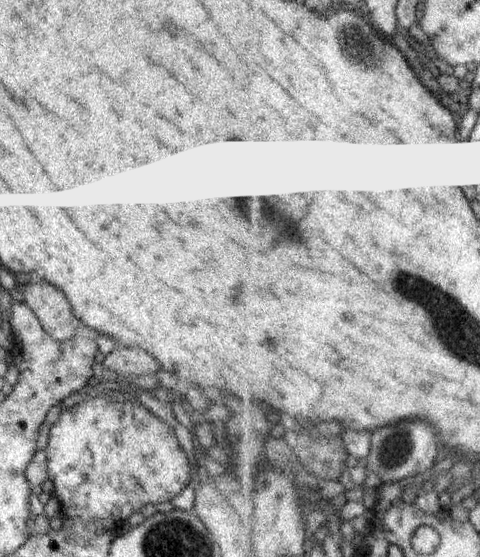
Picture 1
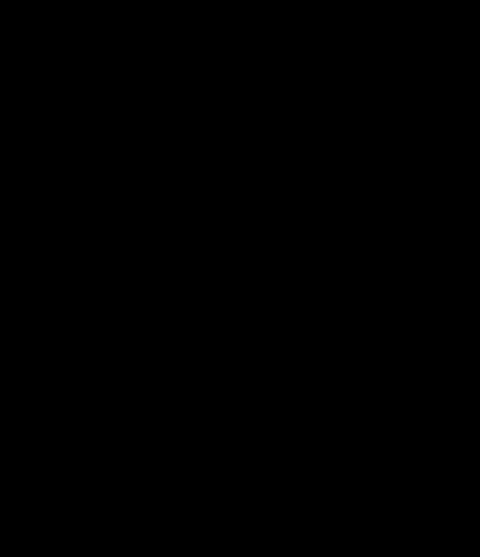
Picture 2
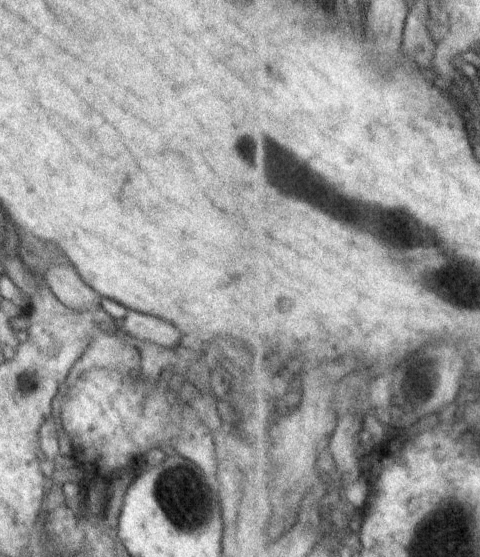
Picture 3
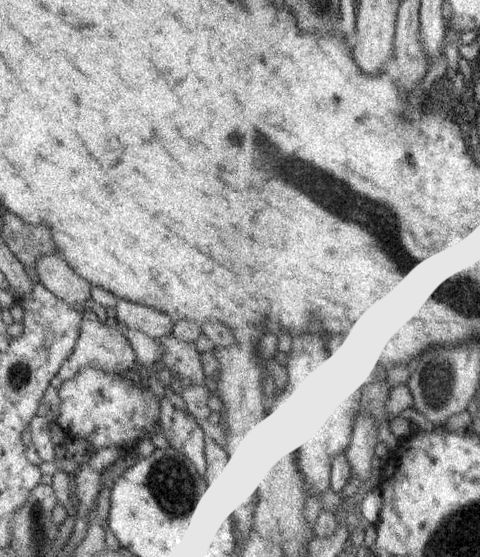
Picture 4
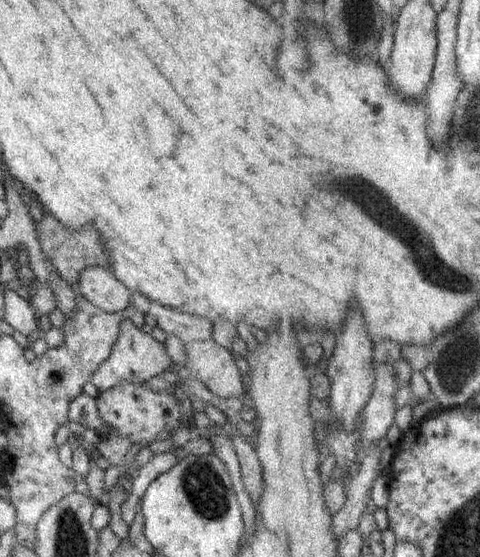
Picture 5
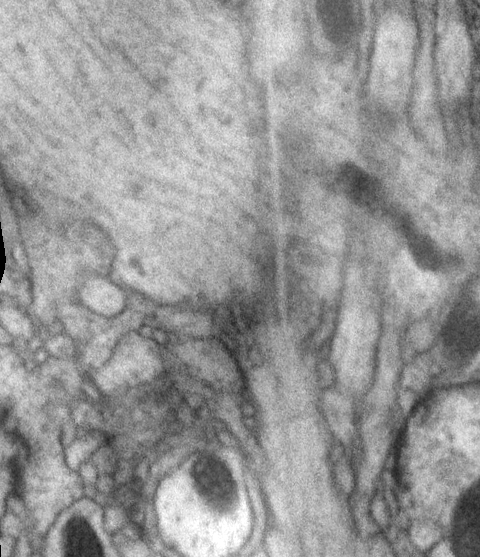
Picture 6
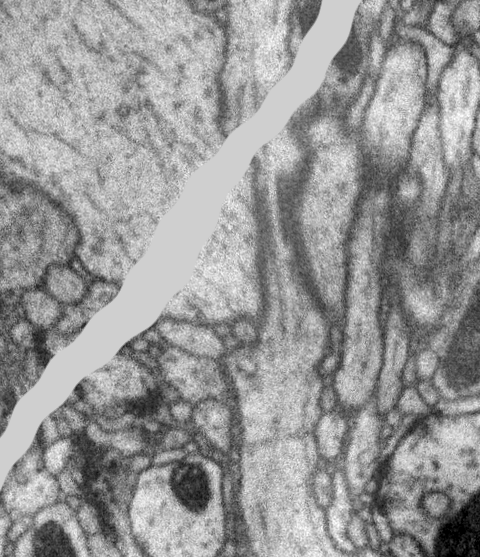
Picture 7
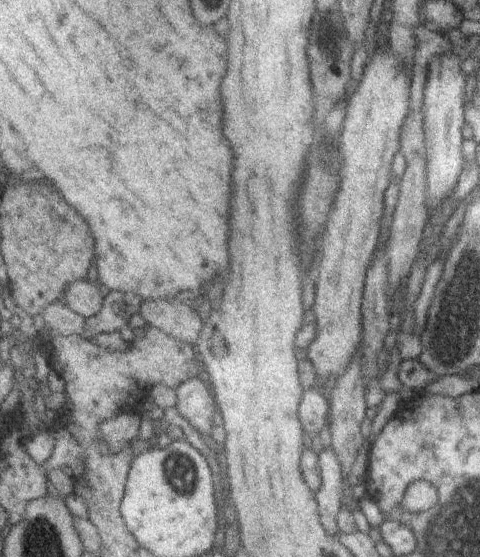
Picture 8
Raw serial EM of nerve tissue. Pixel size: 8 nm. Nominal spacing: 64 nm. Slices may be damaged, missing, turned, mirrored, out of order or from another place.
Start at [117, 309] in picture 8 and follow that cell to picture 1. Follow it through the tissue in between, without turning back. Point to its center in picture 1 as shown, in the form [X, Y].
[1, 439]

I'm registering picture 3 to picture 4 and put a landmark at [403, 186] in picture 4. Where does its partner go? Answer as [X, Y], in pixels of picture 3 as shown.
[412, 194]

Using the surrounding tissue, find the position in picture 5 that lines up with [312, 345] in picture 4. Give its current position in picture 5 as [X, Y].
[352, 359]

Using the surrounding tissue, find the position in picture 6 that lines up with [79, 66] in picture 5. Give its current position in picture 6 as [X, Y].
[61, 72]

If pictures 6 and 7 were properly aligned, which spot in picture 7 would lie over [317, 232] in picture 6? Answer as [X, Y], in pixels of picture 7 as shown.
[319, 257]

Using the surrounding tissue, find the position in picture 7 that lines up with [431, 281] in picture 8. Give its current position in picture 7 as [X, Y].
[452, 296]

